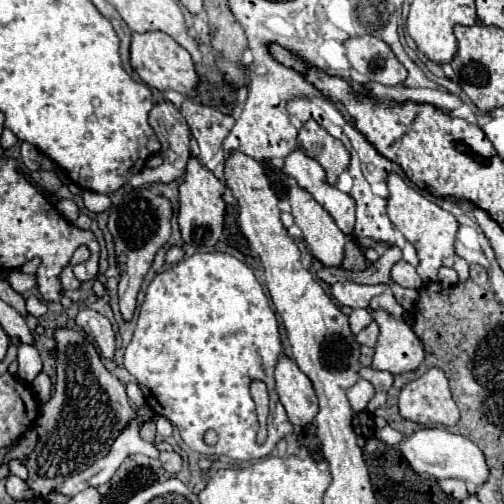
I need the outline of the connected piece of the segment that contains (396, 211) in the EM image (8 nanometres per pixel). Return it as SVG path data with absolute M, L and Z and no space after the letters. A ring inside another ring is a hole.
M397 173L387 175L387 187L389 187L389 197L387 197L387 215L395 229L399 229L409 243L415 245L417 255L419 255L419 267L417 273L423 279L425 285L437 281L437 269L439 267L453 267L453 257L455 257L455 237L457 237L457 219L453 213L441 209L437 203L429 201L423 197L417 189L409 187Z

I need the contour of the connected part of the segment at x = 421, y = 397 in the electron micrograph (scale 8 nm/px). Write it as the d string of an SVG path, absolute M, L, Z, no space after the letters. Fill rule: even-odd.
M427 369L419 379L407 383L399 395L401 417L423 425L455 425L459 409L451 397L447 377L441 369Z

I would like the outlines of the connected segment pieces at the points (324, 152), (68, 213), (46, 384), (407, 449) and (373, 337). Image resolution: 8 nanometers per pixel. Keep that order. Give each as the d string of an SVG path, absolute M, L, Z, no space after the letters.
M309 119L303 123L297 135L297 143L301 145L305 155L311 155L327 173L327 183L335 185L337 177L349 167L349 151L345 145L329 135L317 121Z
M63 199L57 203L59 213L63 213L63 217L67 217L67 221L73 223L73 217L77 217L77 205L73 199Z
M39 373L35 377L35 381L31 383L31 389L35 393L35 397L39 399L39 403L47 403L49 401L49 393L51 393L51 381L45 373Z
M437 427L435 429L419 429L413 435L405 437L397 447L403 453L403 457L409 461L413 471L419 475L429 475L435 479L453 477L453 479L467 481L475 487L483 485L489 477L489 469L487 469L481 449L467 437L449 433L445 429L437 429Z
M371 321L371 325L367 325L355 339L357 341L361 341L363 345L369 345L369 347L373 347L375 345L375 341L377 341L377 335L379 335L379 325L375 323L375 321Z

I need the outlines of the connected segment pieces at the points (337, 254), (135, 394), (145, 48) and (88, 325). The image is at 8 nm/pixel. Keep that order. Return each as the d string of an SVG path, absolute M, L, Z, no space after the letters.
M297 185L289 187L287 197L293 207L291 213L295 217L295 225L303 231L311 255L317 257L325 267L339 267L347 237L335 225L331 215Z
M127 383L127 397L129 401L137 407L137 405L145 405L145 399L143 399L143 393L139 389L137 383Z
M161 31L135 33L131 43L131 65L139 73L139 77L159 91L179 91L181 95L193 95L195 85L199 83L199 75L195 73L195 63L185 47L181 47L173 37Z
M81 309L77 313L75 323L95 339L95 343L100 351L100 355L105 359L113 359L115 355L115 333L107 317L103 317L97 311L91 309Z

